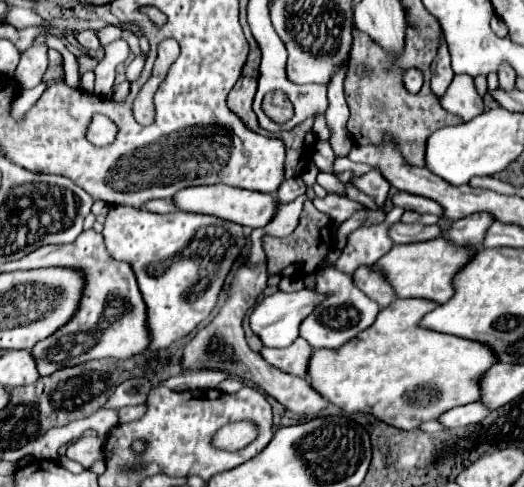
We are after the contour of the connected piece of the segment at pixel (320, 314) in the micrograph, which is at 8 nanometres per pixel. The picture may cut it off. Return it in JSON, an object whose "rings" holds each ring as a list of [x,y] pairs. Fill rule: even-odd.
{"rings":[[[324,267],[324,269],[316,271],[314,291],[322,293],[324,299],[314,307],[314,313],[310,313],[300,325],[300,337],[306,339],[314,349],[342,347],[344,343],[354,339],[360,331],[368,329],[380,311],[380,305],[376,301],[370,301],[370,297],[366,297],[352,283],[352,277],[340,273],[336,267]]]}

